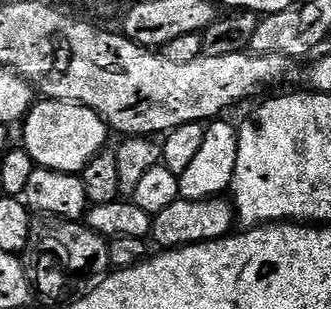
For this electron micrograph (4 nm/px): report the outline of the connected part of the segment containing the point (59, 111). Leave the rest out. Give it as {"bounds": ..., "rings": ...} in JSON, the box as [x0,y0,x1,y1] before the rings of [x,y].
{"bounds":[23,101,111,174],"rings":[[[38,101],[23,120],[24,126],[23,149],[32,156],[34,163],[46,170],[68,174],[80,174],[97,153],[106,149],[108,142],[105,141],[111,137],[111,131],[101,117],[78,102]]]}

